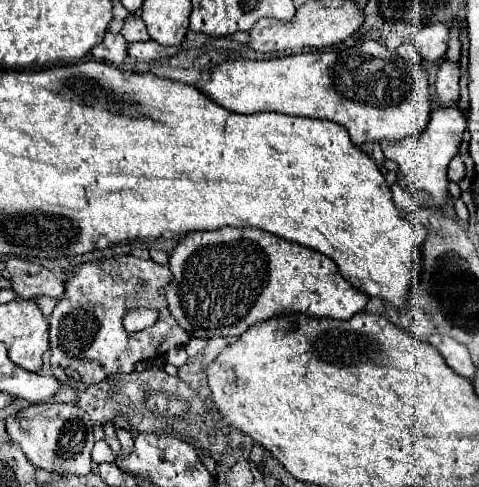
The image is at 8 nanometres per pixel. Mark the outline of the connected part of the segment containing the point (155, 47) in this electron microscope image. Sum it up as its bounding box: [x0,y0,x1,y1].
[127,40,189,62]

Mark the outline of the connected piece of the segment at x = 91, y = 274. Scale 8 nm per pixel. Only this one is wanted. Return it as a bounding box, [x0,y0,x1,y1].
[49,256,189,376]

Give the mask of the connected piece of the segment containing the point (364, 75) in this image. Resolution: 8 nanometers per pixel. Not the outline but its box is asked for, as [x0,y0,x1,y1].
[201,40,431,146]

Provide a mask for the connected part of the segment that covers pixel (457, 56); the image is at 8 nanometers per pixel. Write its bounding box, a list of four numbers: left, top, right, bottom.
[445,26,461,64]

